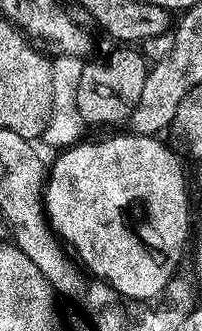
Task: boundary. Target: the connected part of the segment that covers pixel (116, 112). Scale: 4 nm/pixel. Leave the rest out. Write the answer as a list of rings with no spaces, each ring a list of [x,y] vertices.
[[[114,48],[107,58],[99,62],[87,61],[76,89],[76,108],[86,124],[114,126],[117,122],[129,123],[134,110],[140,104],[140,92],[144,92],[144,80],[148,63],[134,48]]]

